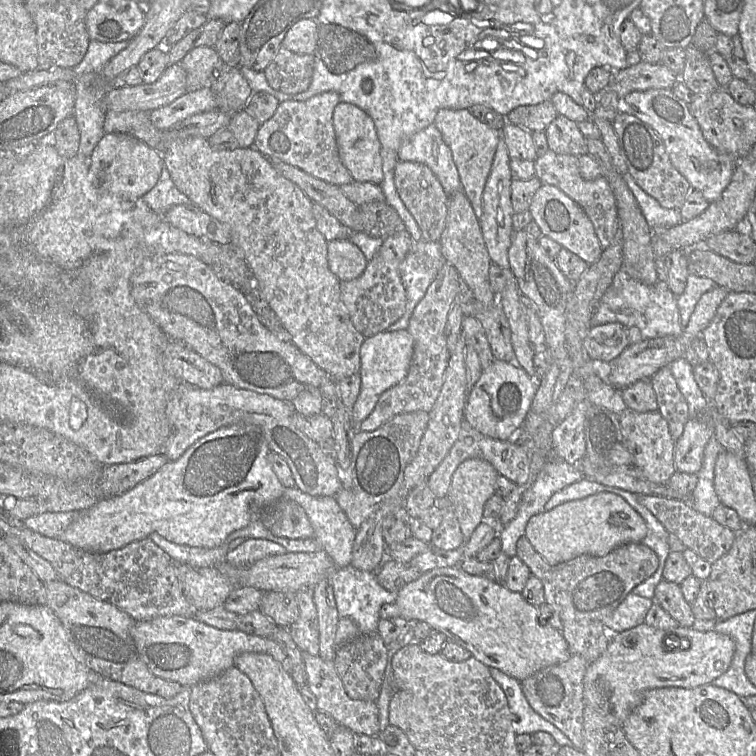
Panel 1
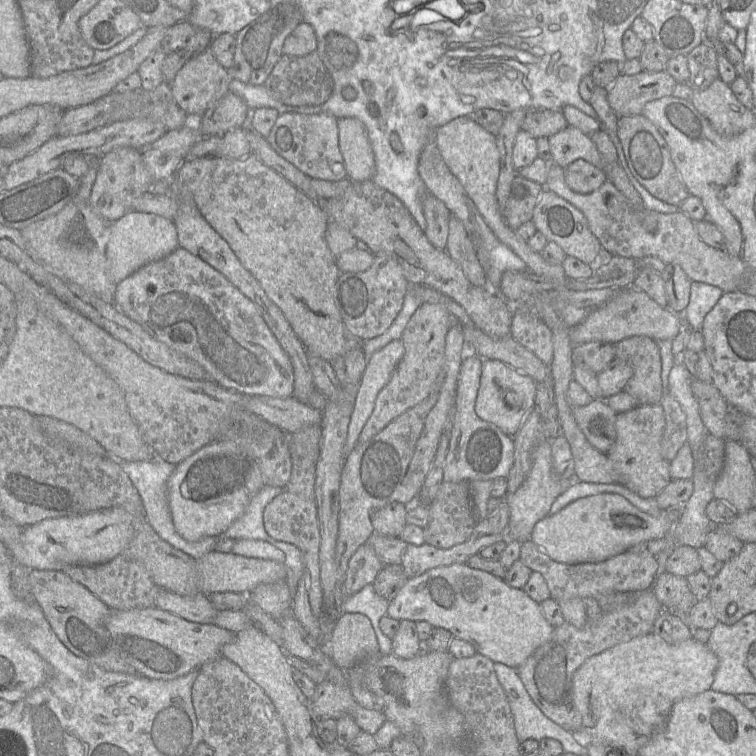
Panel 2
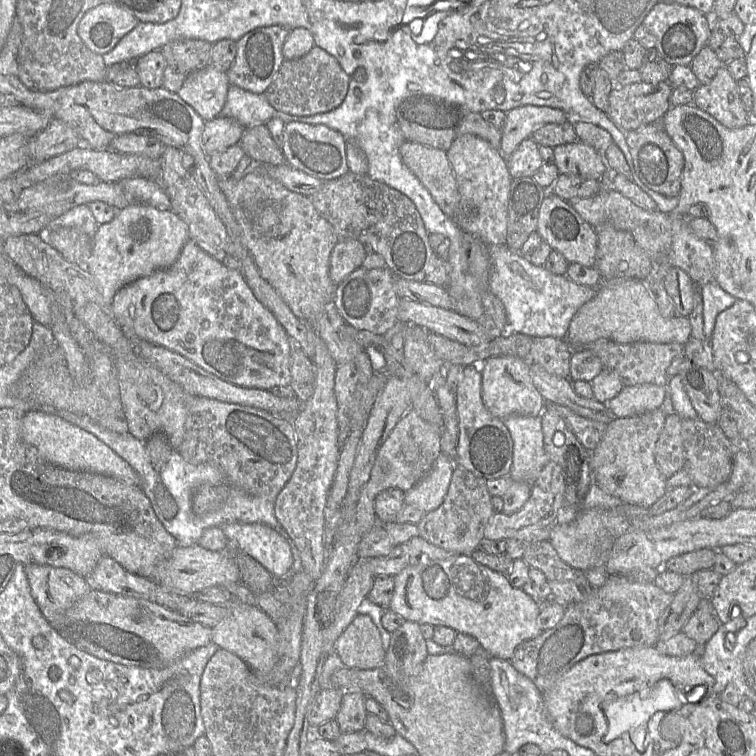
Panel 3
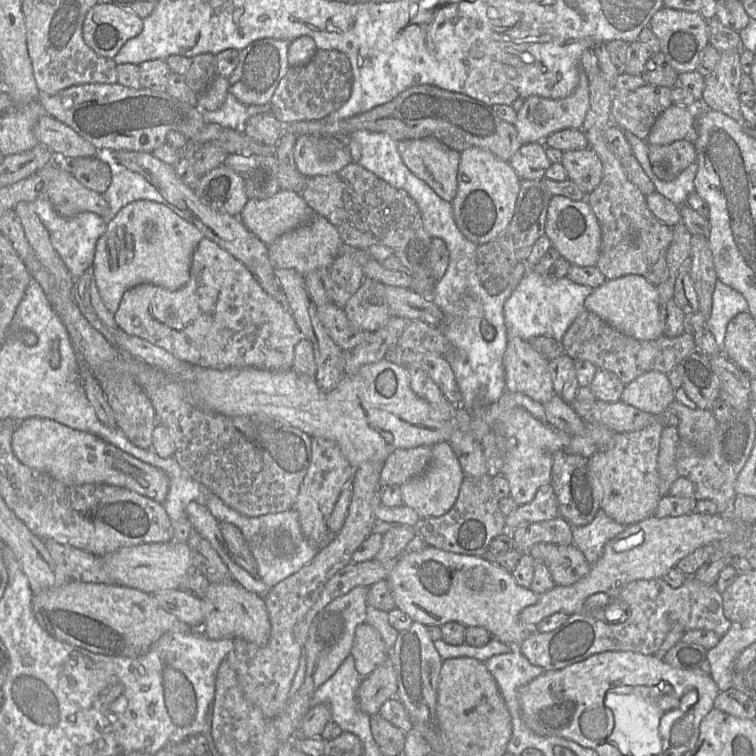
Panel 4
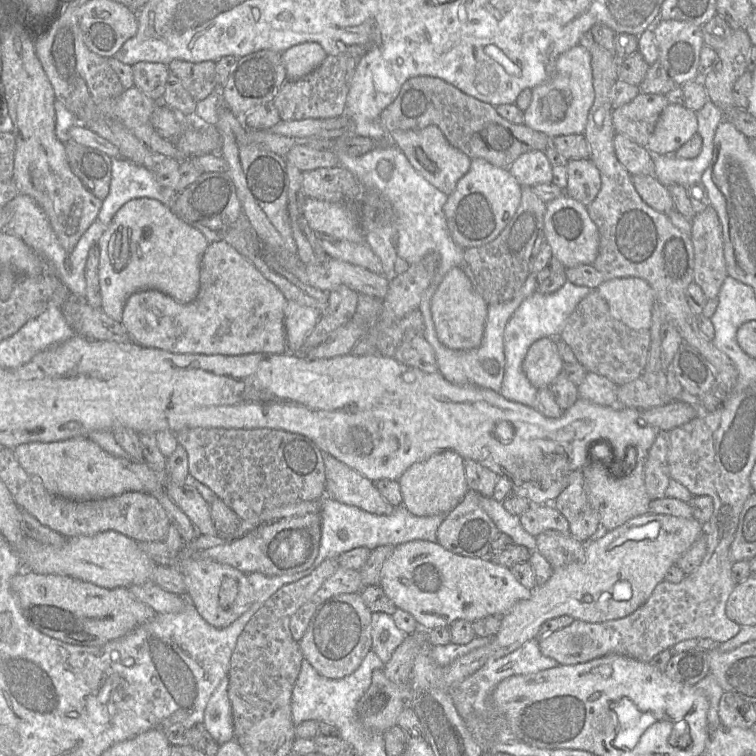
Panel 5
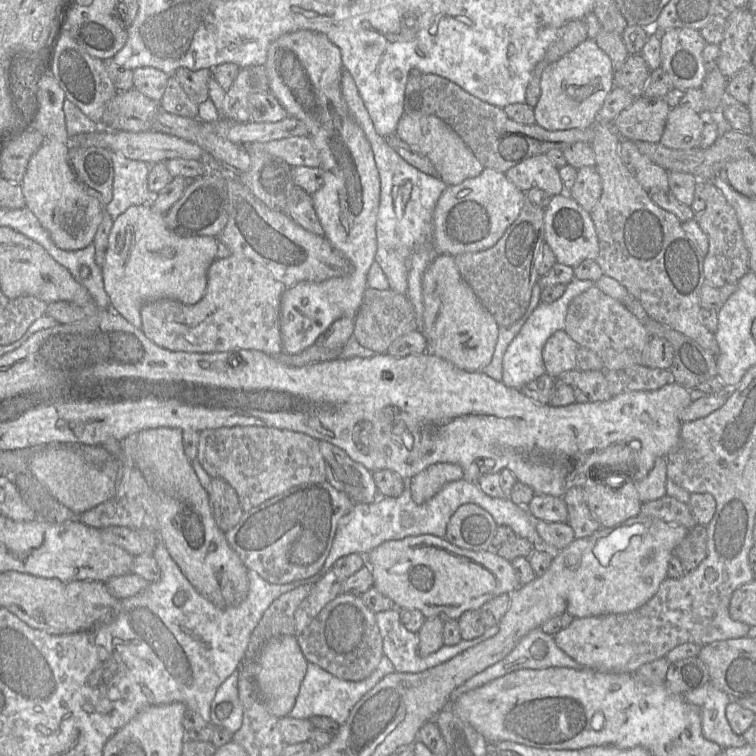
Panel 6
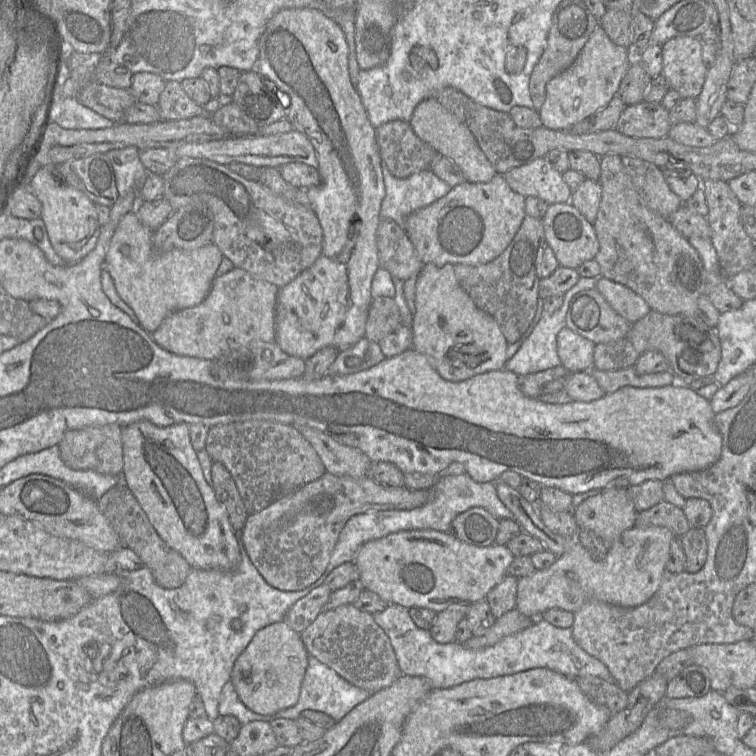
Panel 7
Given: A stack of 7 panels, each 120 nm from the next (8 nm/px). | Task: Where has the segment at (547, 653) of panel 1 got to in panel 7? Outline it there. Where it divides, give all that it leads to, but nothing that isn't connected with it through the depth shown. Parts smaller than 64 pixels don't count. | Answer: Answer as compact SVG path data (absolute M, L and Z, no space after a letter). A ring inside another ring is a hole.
M431 529L405 530L366 542L358 550L355 564L364 589L376 593L385 602L409 608L426 608L436 613L451 605L470 606L484 600L487 594L507 575L514 559L506 545L477 547L464 543L449 532Z

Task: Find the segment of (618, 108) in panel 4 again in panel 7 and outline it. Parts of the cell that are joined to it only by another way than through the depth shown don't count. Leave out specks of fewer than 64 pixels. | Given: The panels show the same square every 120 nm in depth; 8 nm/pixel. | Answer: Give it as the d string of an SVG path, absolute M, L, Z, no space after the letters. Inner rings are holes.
M642 101L626 106L615 129L634 138L660 139L667 137L671 128L669 110L660 103Z

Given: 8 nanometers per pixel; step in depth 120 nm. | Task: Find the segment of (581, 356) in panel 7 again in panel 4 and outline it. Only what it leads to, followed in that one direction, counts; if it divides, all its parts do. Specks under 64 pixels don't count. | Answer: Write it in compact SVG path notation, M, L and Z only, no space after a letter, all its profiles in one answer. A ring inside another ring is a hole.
M507 333L503 357L506 391L520 392L541 404L548 402L555 394L548 362L527 341Z

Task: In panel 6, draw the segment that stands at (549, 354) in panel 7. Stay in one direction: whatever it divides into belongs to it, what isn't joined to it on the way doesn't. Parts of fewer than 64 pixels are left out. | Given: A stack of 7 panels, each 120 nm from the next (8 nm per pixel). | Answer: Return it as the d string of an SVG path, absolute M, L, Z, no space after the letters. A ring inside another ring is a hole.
M574 278L569 284L567 284L565 292L559 299L552 303L543 303L540 300L540 294L542 290L536 283L532 289L531 300L524 315L510 327L499 327L498 339L492 360L489 365L482 369L482 372L496 381L502 381L505 386L517 390L520 390L525 384L544 374L546 371L542 358L542 350L547 339L556 331L564 329L567 310L570 302L576 296L593 286L594 282L590 280L578 280Z

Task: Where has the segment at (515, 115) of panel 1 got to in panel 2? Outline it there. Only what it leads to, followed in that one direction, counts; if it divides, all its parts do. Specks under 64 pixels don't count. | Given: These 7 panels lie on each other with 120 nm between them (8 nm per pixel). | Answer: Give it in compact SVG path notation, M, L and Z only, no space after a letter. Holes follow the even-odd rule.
M542 109L528 110L521 129L533 138L549 138L568 126L561 110Z

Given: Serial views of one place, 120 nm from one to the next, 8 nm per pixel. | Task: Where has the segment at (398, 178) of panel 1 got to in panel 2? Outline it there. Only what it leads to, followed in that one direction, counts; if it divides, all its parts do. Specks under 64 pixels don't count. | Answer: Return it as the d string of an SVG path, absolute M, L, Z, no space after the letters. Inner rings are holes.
M430 192L422 199L422 209L426 220L426 238L435 248L445 251L451 217L449 209Z

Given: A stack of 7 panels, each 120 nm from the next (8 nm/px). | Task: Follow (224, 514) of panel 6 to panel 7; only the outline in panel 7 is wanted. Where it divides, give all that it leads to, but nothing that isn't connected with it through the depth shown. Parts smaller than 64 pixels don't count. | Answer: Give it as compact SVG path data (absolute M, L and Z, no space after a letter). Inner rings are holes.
M212 462L211 486L216 499L225 506L233 529L240 531L249 515L239 494L234 479L226 467L220 462Z

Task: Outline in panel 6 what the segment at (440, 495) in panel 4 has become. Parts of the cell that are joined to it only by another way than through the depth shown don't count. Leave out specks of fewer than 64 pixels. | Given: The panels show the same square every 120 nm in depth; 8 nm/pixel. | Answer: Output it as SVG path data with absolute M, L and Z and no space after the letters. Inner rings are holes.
M436 463L407 480L412 500L423 504L432 498L445 484L464 478L462 468L453 463Z

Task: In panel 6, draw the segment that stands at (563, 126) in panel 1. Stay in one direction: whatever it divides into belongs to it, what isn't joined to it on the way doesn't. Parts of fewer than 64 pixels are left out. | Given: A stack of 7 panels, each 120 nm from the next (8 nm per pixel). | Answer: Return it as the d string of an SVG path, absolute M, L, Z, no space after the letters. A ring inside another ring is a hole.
M595 166L578 169L576 180L572 188L566 190L566 194L590 213L602 194L602 181Z

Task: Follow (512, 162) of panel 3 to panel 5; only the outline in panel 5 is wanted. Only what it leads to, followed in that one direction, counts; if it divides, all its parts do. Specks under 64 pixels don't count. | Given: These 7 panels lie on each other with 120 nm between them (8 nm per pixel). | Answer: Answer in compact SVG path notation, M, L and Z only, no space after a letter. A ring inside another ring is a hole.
M529 151L517 158L509 167L509 172L522 186L534 187L553 181L553 166L544 151Z

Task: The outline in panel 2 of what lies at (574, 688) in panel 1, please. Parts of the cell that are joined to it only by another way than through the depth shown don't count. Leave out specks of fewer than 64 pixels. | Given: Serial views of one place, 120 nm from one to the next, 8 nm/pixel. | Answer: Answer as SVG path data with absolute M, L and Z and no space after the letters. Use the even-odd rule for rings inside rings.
M644 590L635 592L629 602L602 613L599 619L587 624L582 629L578 629L566 622L559 627L555 627L551 638L516 669L533 702L550 720L571 733L578 733L581 730L581 716L573 703L572 678L575 671L590 657L600 654L617 644L653 632L654 623L662 610L664 609L654 592L652 590Z

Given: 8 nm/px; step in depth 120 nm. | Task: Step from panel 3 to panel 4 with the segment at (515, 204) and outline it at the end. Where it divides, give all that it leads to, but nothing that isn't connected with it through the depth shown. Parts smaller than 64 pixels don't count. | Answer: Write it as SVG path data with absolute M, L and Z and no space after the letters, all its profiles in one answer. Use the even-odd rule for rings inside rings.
M522 180L513 218L505 232L497 239L478 245L477 274L483 287L491 295L500 294L509 284L511 274L526 258L535 242L545 235L547 211L552 195L543 180Z

